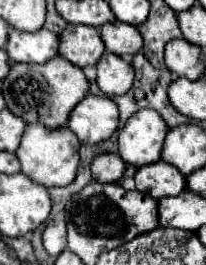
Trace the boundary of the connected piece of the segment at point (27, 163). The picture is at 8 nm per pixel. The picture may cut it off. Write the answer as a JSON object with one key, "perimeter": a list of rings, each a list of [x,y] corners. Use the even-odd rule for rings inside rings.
{"perimeter":[[[30,123],[26,125],[16,155],[20,159],[22,173],[30,177],[34,183],[40,183],[44,187],[64,187],[70,185],[76,177],[76,169],[80,163],[78,149],[80,149],[80,141],[68,127],[48,129],[42,123]]]}

